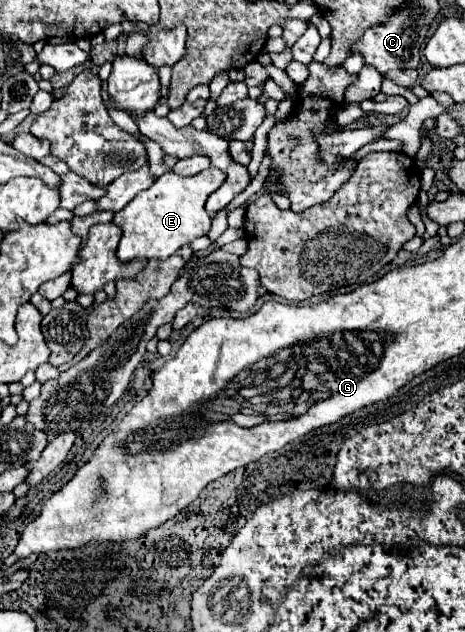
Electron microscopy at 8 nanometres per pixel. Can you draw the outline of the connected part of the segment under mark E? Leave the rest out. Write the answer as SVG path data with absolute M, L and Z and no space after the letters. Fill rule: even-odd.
M206 168L194 176L168 172L156 178L156 182L146 192L138 194L130 204L114 214L114 224L124 230L118 246L118 258L122 262L134 258L166 258L184 244L204 236L210 230L210 214L204 210L204 204L224 180L226 174L218 168Z

